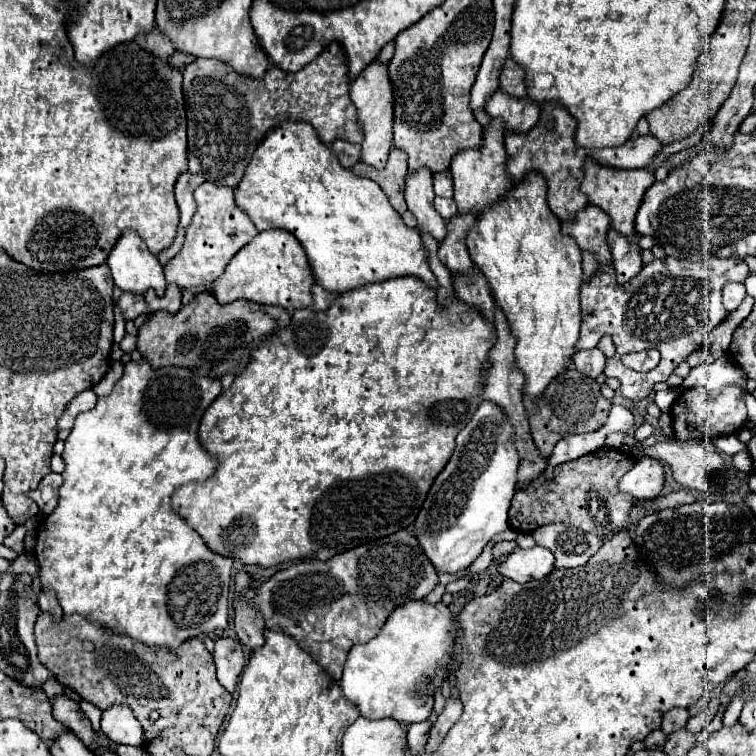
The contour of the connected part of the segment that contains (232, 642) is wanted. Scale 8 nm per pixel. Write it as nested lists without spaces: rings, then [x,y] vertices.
[[[220,637],[214,641],[214,663],[218,669],[218,681],[226,691],[234,691],[238,677],[244,669],[244,653],[238,639]]]

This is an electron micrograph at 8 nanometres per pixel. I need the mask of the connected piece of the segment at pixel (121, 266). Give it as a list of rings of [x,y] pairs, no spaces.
[[[132,229],[124,231],[120,235],[120,239],[116,241],[114,249],[110,251],[108,255],[108,267],[112,269],[112,277],[114,277],[114,283],[116,287],[120,287],[122,291],[130,291],[130,293],[146,293],[150,287],[156,289],[158,295],[164,293],[166,289],[166,279],[164,279],[164,273],[162,273],[162,265],[158,261],[158,257],[154,253],[148,251],[146,243],[140,239],[140,235]]]

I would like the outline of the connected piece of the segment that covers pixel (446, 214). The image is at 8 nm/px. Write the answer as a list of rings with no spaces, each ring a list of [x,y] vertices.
[[[436,197],[436,199],[434,199],[434,207],[436,207],[436,211],[438,211],[444,219],[450,219],[452,215],[458,213],[458,207],[456,207],[456,201],[454,201],[454,199]]]

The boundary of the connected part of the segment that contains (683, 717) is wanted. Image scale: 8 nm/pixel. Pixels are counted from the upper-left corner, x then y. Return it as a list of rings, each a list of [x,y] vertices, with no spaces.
[[[672,709],[672,711],[668,711],[668,713],[662,717],[662,727],[660,727],[660,729],[662,729],[666,735],[670,735],[670,733],[674,733],[674,731],[684,729],[684,725],[688,723],[688,719],[690,719],[690,715],[688,715],[686,709]]]

